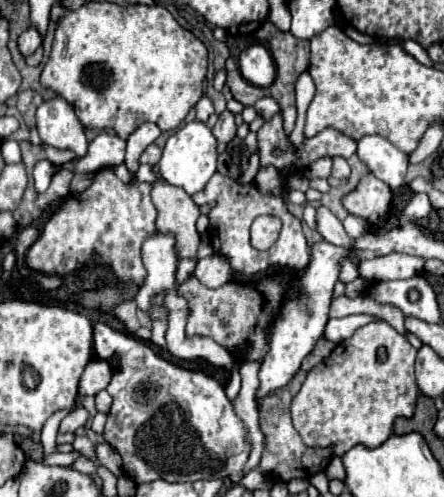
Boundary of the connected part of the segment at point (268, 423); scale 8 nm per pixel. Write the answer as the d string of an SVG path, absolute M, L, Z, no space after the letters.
M320 339L314 347L314 351L304 359L298 375L280 391L276 391L274 395L270 397L264 397L260 401L260 427L262 427L262 433L266 437L266 447L264 447L264 453L262 453L262 461L260 461L260 469L264 475L270 475L278 481L290 481L294 477L300 477L300 479L310 479L314 473L318 471L324 471L328 461L332 459L332 447L326 447L326 449L314 449L314 447L308 447L304 445L304 441L300 439L298 431L294 429L292 425L292 419L290 419L290 401L292 397L300 391L300 385L304 383L308 371L320 363L324 357L330 355L330 351L334 349L336 345L330 343L328 339Z

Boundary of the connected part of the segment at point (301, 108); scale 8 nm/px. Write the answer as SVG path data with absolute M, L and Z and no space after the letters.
M306 71L298 77L296 81L296 103L298 103L298 113L304 113L314 97L314 81Z

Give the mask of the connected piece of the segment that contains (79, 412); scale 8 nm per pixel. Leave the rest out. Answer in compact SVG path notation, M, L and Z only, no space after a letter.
M76 407L72 413L68 413L68 415L62 419L62 423L60 423L60 433L64 433L64 431L74 433L74 431L76 431L78 427L82 427L86 421L88 421L88 411L86 411L84 407Z

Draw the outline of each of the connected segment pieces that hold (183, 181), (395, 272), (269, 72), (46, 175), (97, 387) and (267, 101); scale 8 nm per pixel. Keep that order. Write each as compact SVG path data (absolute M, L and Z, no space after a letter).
M200 121L184 123L180 129L176 129L168 137L162 159L158 163L158 171L170 185L182 187L188 195L194 195L194 193L202 191L204 185L210 181L210 177L216 173L216 159L218 159L216 145L218 143L216 143L212 131L204 123L200 123Z
M390 253L384 257L368 259L360 263L360 275L368 281L388 281L388 279L408 279L422 271L424 259L414 255Z
M262 45L246 47L238 59L238 67L250 83L258 87L268 87L276 76L276 67L270 51Z
M46 159L36 163L36 167L34 167L34 189L36 189L36 193L44 193L48 189L56 171L58 171L58 167L54 167L54 163L50 163Z
M94 359L86 365L86 371L82 373L80 377L80 387L78 391L82 395L96 395L98 391L106 389L106 385L110 383L110 377L112 377L112 369L106 361L100 361L100 359Z
M262 97L262 99L258 99L258 101L254 103L254 109L256 109L264 119L270 119L280 107L278 107L278 103L276 103L274 99L270 99L270 97Z

